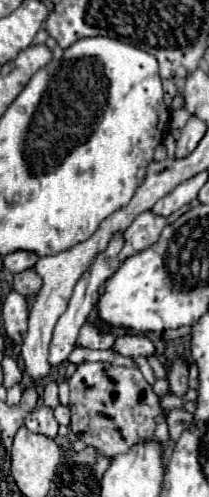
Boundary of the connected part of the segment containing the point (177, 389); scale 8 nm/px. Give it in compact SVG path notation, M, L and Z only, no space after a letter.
M175 362L169 368L169 386L171 386L171 392L175 396L179 396L179 398L185 396L185 392L189 390L187 378L189 378L189 372L187 372L187 366L183 362Z

